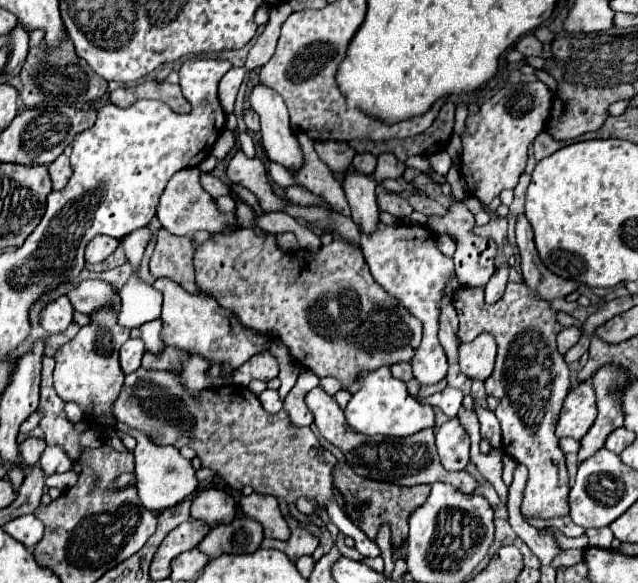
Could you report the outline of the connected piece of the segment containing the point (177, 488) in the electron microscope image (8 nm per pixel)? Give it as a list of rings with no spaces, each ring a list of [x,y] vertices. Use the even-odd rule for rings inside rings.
[[[104,415],[98,421],[94,422],[93,429],[98,428],[102,431],[105,425],[118,431],[124,431],[128,435],[132,435],[136,439],[136,449],[134,449],[134,459],[136,459],[136,477],[138,477],[138,495],[140,501],[146,509],[150,511],[164,511],[166,507],[174,507],[176,503],[180,503],[184,497],[188,497],[196,487],[198,487],[198,479],[196,479],[196,471],[192,467],[192,463],[188,459],[184,459],[180,455],[180,451],[176,447],[162,447],[152,443],[152,439],[136,429],[130,429],[126,425],[122,425],[113,416]]]

